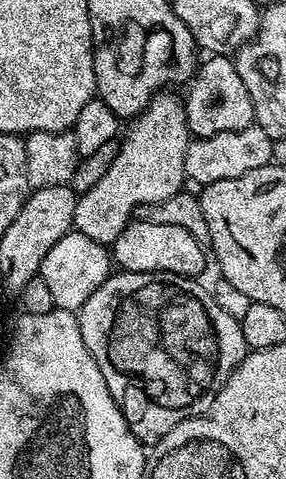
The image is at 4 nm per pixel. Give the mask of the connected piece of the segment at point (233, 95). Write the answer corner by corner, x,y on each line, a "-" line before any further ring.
210,54
205,57
199,63
192,79
189,81
188,89
190,88
190,93
185,93
184,103
186,105
186,121
190,127
191,137
197,138
200,136
211,136
212,134
224,134
225,132
231,132
232,130
244,130
248,125
254,123
254,107
252,106
252,98
248,94
248,86
244,86
244,81
241,80
240,74
236,70
233,59
226,54

